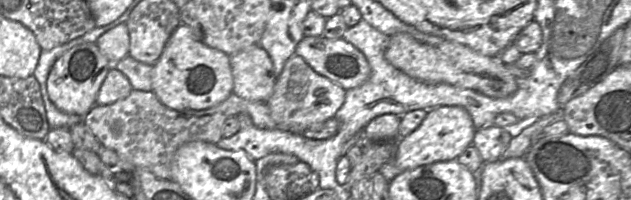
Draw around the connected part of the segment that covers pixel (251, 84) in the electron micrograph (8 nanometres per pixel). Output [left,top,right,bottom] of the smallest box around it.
[230,44,277,101]

